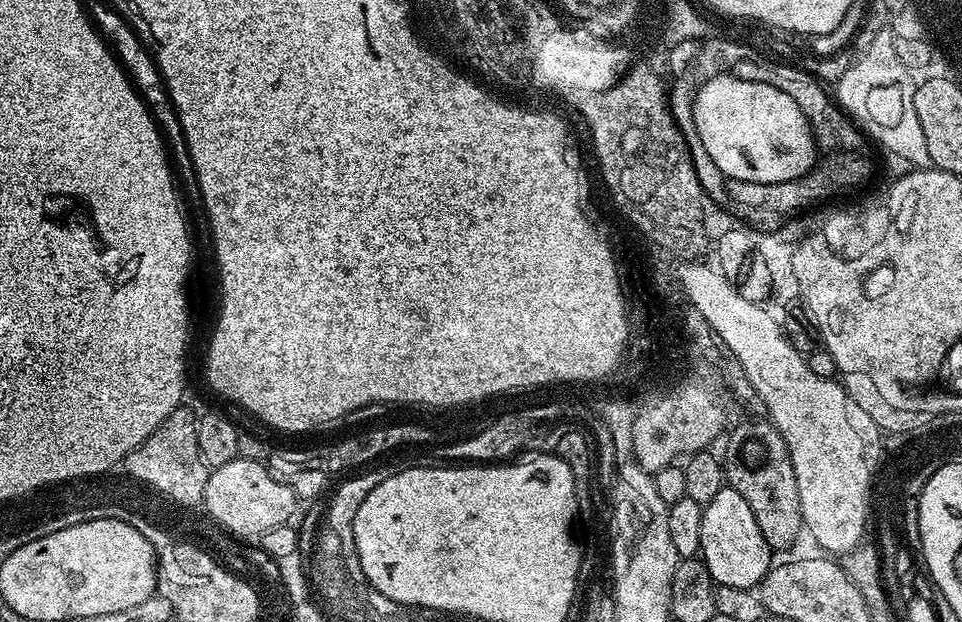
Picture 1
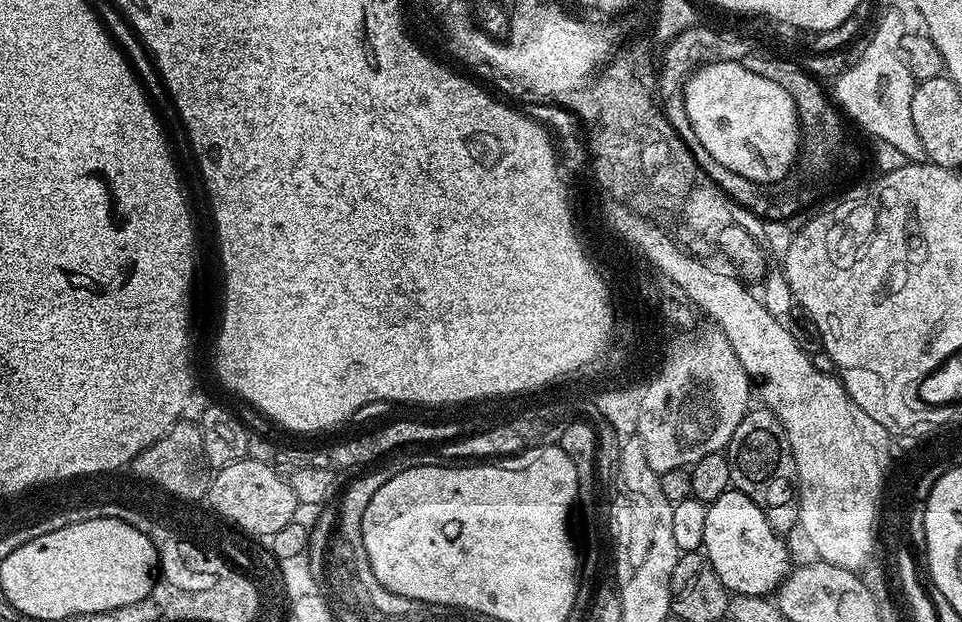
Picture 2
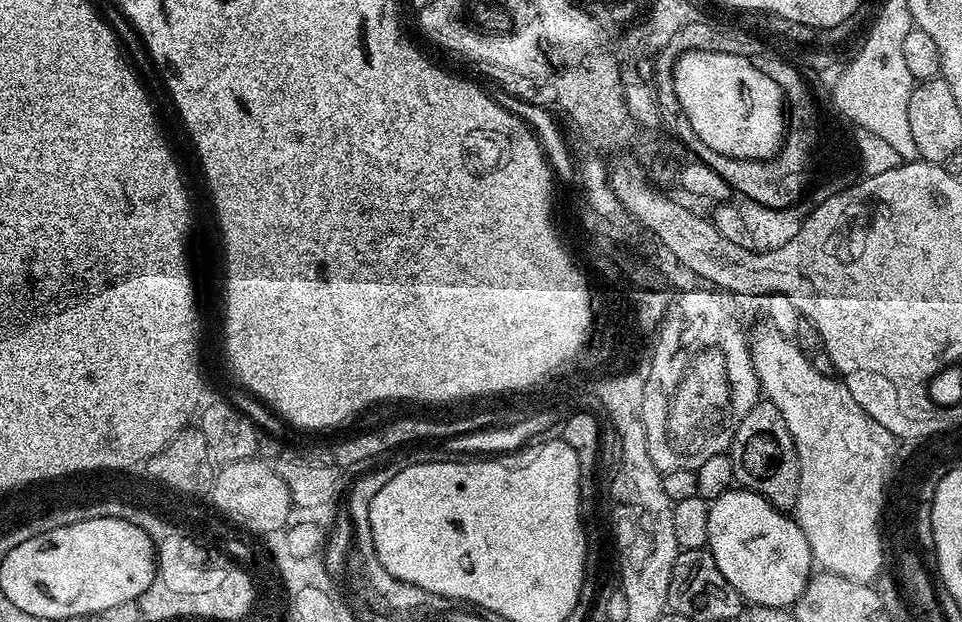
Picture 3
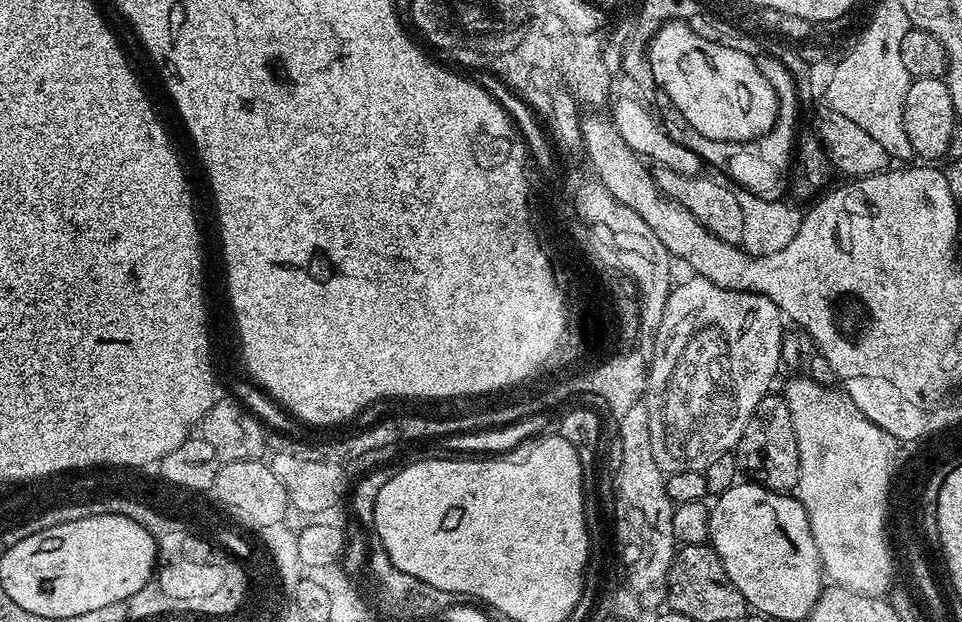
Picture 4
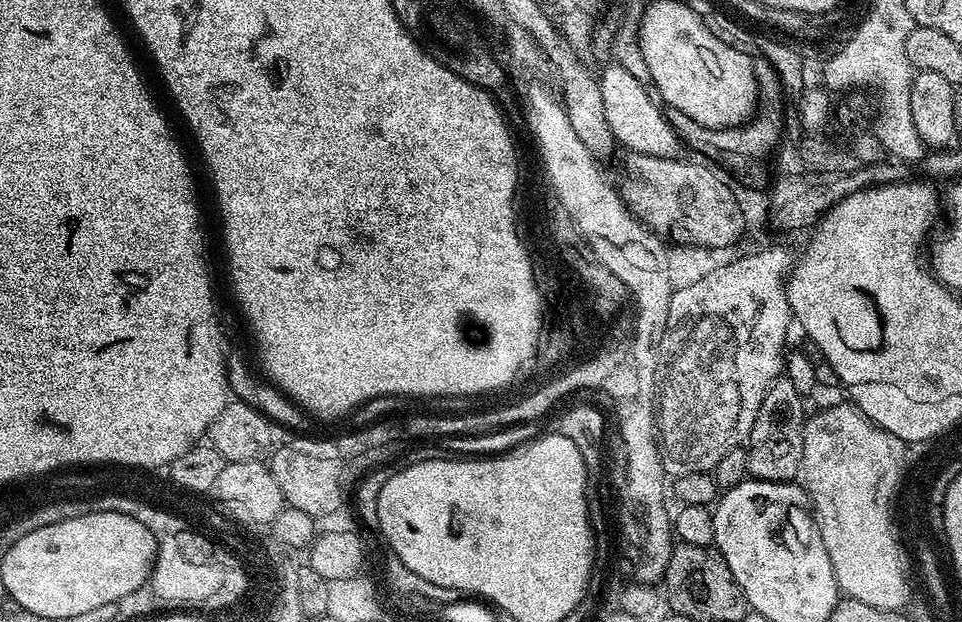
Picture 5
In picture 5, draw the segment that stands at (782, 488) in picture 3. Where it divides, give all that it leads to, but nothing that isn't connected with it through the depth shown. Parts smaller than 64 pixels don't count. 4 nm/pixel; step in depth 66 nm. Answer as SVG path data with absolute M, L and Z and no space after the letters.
M786 376L779 377L771 385L758 410L758 416L751 427L746 441L748 449L748 471L759 480L787 483L798 475L804 445L804 398Z

